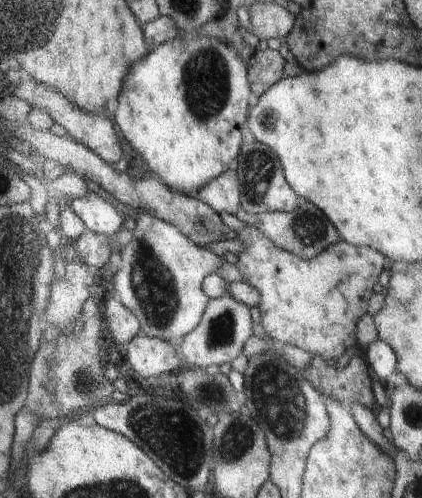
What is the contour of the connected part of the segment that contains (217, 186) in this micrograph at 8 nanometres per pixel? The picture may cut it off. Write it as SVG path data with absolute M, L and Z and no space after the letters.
M232 169L225 171L198 191L197 197L203 199L210 209L216 210L218 215L224 211L236 215L238 205L242 203L242 179L238 179Z

